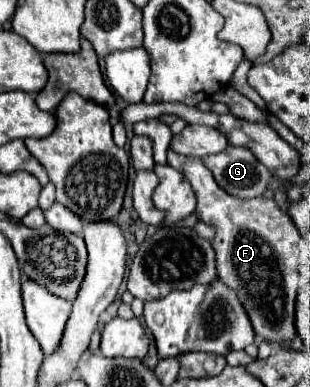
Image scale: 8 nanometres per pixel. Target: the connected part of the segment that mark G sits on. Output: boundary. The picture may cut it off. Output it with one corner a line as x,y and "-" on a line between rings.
227,146
223,152
203,158
203,162
211,168
217,184
239,198
263,196
271,180
271,172
247,146

